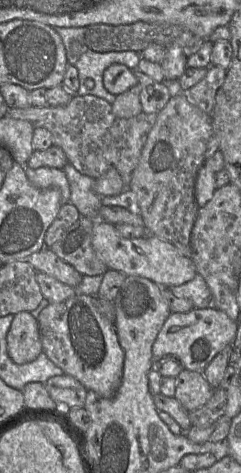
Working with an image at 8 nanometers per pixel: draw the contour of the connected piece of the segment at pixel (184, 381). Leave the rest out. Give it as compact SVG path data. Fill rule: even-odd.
M183 369L175 378L174 397L188 411L195 410L206 404L214 393L203 374Z

